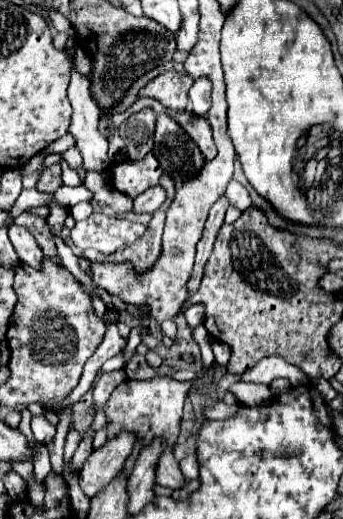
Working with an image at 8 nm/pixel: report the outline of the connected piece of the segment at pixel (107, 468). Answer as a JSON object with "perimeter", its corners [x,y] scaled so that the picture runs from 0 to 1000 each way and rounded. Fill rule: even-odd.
{"perimeter":[[[350,834],[338,846],[309,850],[297,865],[268,869],[233,908],[233,942],[257,961],[280,958],[356,908],[391,854],[391,834]]]}

